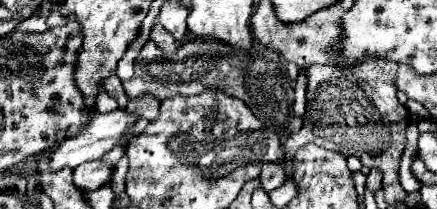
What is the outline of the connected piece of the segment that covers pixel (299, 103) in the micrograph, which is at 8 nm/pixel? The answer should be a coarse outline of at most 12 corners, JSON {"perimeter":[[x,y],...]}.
{"perimeter":[[304,71],[294,87],[294,113],[306,111],[306,77]]}

